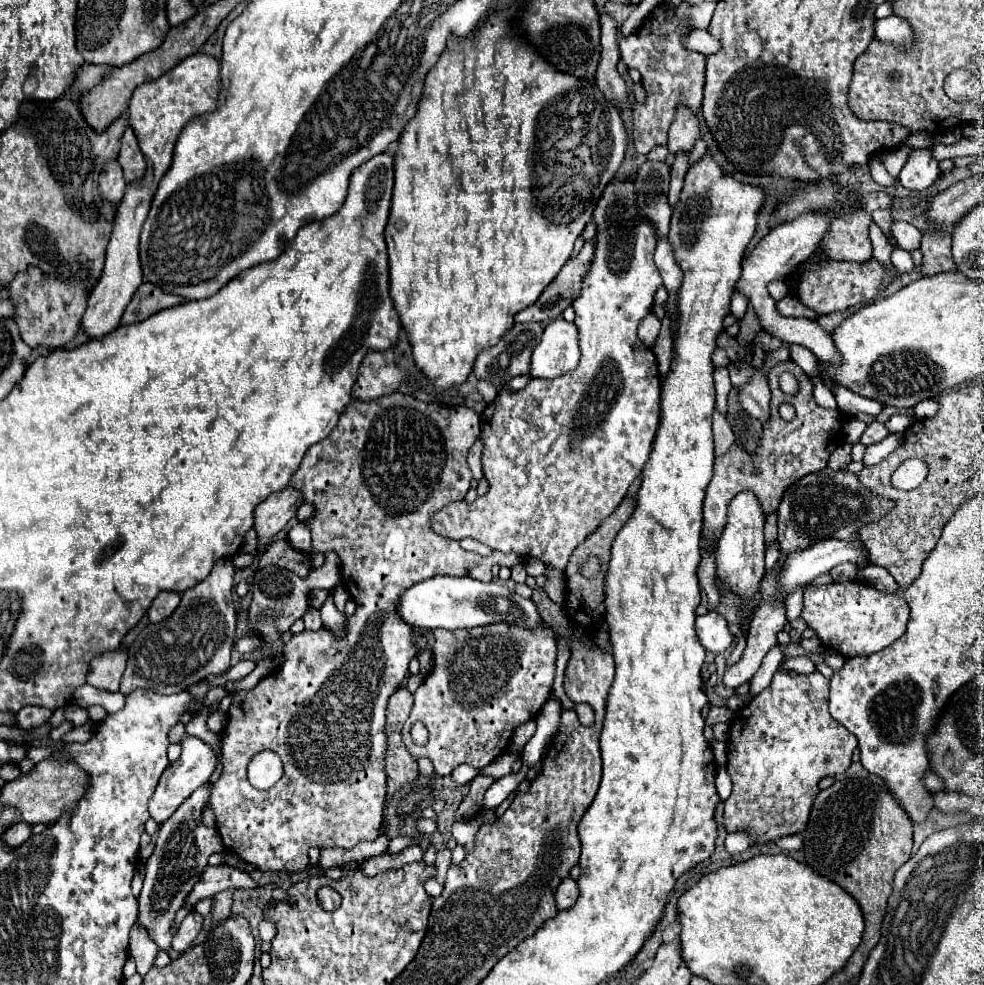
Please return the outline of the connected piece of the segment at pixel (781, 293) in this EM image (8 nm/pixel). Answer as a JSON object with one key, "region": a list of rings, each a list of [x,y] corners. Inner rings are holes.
{"region":[[[772,281],[767,285],[767,289],[772,298],[776,301],[789,295],[789,288],[783,281]]]}

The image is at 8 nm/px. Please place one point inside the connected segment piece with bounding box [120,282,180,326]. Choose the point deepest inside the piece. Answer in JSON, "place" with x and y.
{"place":[147,301]}

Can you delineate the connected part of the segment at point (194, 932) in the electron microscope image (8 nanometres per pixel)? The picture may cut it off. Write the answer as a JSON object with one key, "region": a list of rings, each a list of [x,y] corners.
{"region":[[[190,912],[186,918],[184,918],[184,922],[180,924],[180,930],[178,930],[178,934],[174,936],[174,940],[172,940],[172,948],[176,950],[176,952],[184,952],[186,948],[188,948],[188,944],[198,936],[198,932],[202,930],[202,916],[200,914],[196,914],[196,912]]]}

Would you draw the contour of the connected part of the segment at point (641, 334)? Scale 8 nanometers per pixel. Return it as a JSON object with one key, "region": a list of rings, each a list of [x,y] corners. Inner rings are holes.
{"region":[[[648,314],[640,322],[640,326],[638,326],[638,338],[644,342],[644,346],[648,346],[648,348],[654,346],[656,338],[658,338],[658,332],[660,332],[660,326],[662,326],[662,322],[654,314]]]}

